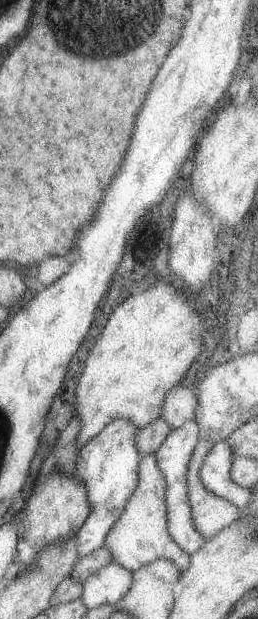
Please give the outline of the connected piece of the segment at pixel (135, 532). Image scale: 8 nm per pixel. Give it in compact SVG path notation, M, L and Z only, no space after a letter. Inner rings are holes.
M145 455L139 461L139 479L137 479L137 487L131 493L131 497L127 499L121 515L117 517L117 521L113 523L113 527L109 529L103 545L113 563L125 567L127 571L135 573L139 567L157 561L157 559L167 559L175 565L175 569L179 569L181 573L187 569L189 565L189 553L185 553L183 549L179 549L179 545L175 545L175 541L169 537L167 533L167 511L165 511L165 479L157 467L155 455Z

